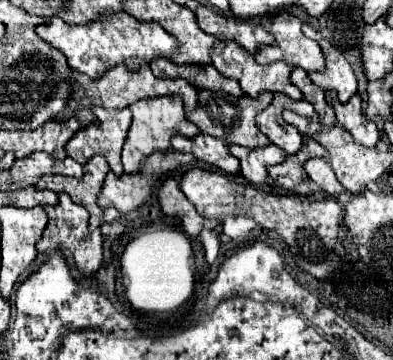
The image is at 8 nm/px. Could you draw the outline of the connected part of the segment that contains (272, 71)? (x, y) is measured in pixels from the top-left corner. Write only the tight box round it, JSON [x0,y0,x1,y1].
[211,41,303,99]

